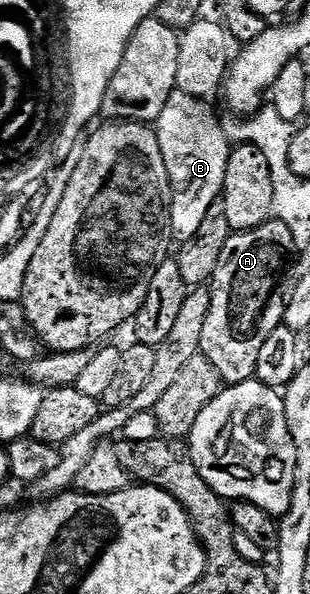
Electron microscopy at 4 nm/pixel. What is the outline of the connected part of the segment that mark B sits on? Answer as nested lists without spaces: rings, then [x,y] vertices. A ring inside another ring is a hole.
[[[175,89],[168,97],[164,113],[160,113],[156,124],[160,153],[164,153],[164,165],[170,178],[170,230],[179,244],[187,243],[192,237],[196,237],[208,209],[212,209],[212,205],[221,200],[224,177],[228,173],[232,144],[225,136],[220,115],[217,115],[210,105],[205,99],[192,97],[192,93]]]

